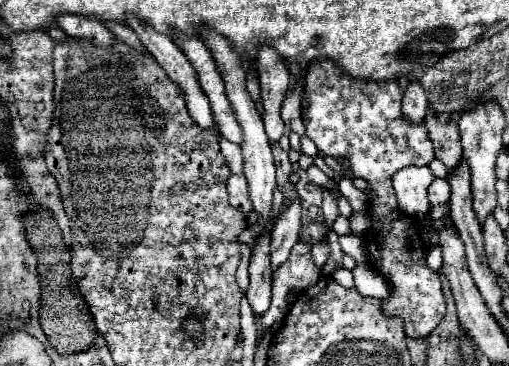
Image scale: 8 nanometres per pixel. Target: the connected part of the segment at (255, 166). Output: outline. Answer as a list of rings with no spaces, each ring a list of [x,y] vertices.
[[[210,28],[202,30],[202,40],[208,46],[208,50],[210,50],[210,54],[218,66],[218,72],[220,72],[224,86],[226,86],[226,98],[228,98],[228,102],[236,114],[236,120],[242,128],[242,144],[240,146],[242,146],[242,156],[244,156],[244,176],[248,180],[248,196],[250,196],[250,202],[254,206],[254,212],[258,214],[258,222],[240,234],[240,242],[244,242],[252,250],[256,240],[262,234],[266,234],[266,230],[272,232],[274,222],[276,222],[276,218],[272,214],[272,190],[276,188],[276,166],[274,166],[274,158],[272,158],[272,148],[270,148],[270,142],[266,138],[264,124],[262,124],[262,118],[256,110],[256,104],[246,90],[246,72],[240,64],[238,54],[230,46],[230,42],[226,42],[226,38],[222,38],[218,32],[214,32]]]

